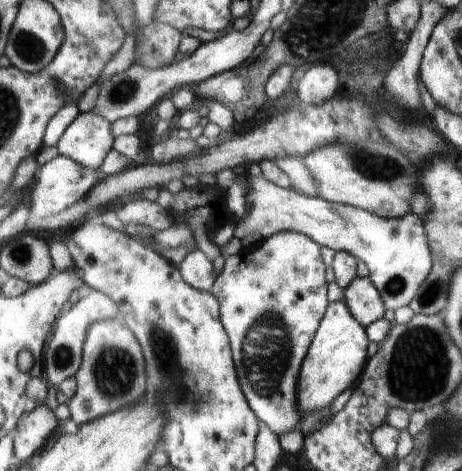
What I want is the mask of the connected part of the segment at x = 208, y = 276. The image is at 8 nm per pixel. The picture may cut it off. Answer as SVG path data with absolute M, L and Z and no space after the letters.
M193 250L179 268L181 268L181 274L185 276L185 280L193 288L197 288L201 292L209 292L209 294L213 292L219 274L215 270L215 262L205 252Z

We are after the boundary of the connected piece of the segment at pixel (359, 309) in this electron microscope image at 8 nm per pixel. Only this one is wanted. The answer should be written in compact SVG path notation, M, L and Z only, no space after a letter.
M355 278L353 284L343 290L343 300L349 304L349 310L353 316L369 330L371 324L383 320L387 312L387 304L383 302L383 296L379 288L369 278Z

